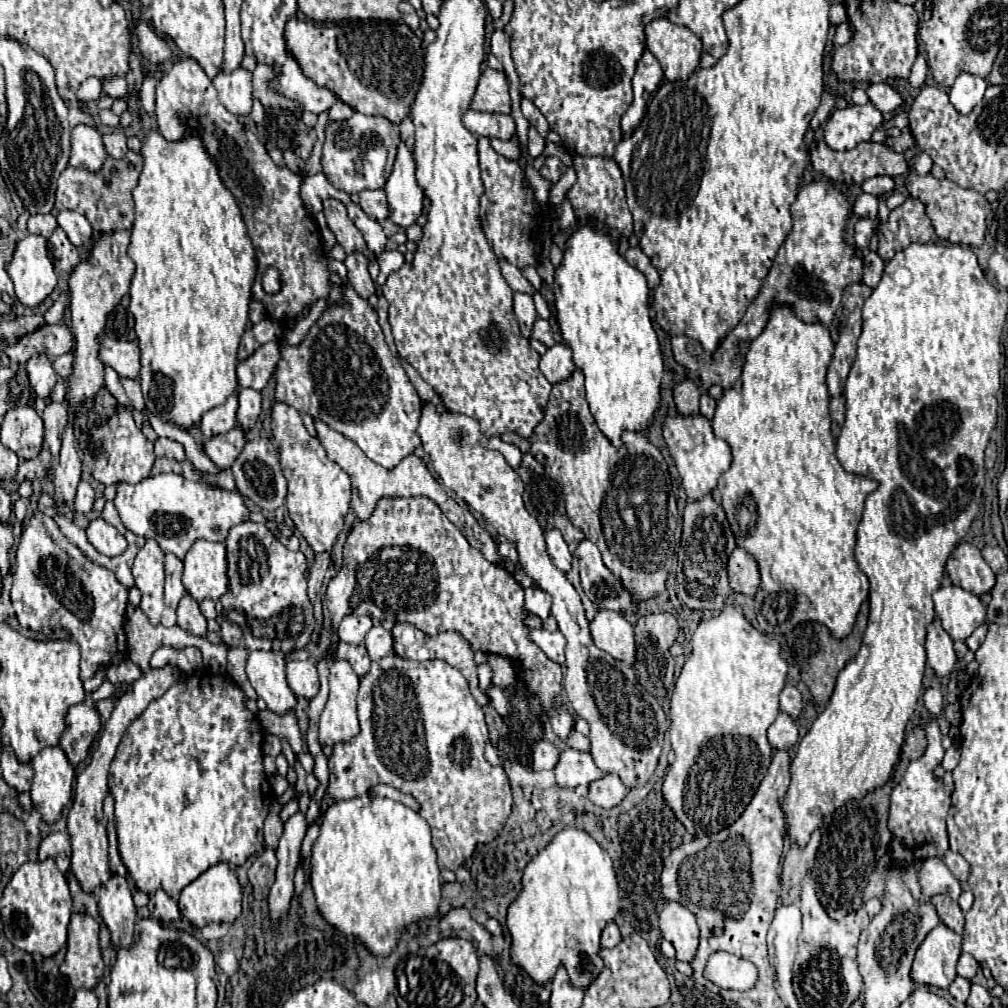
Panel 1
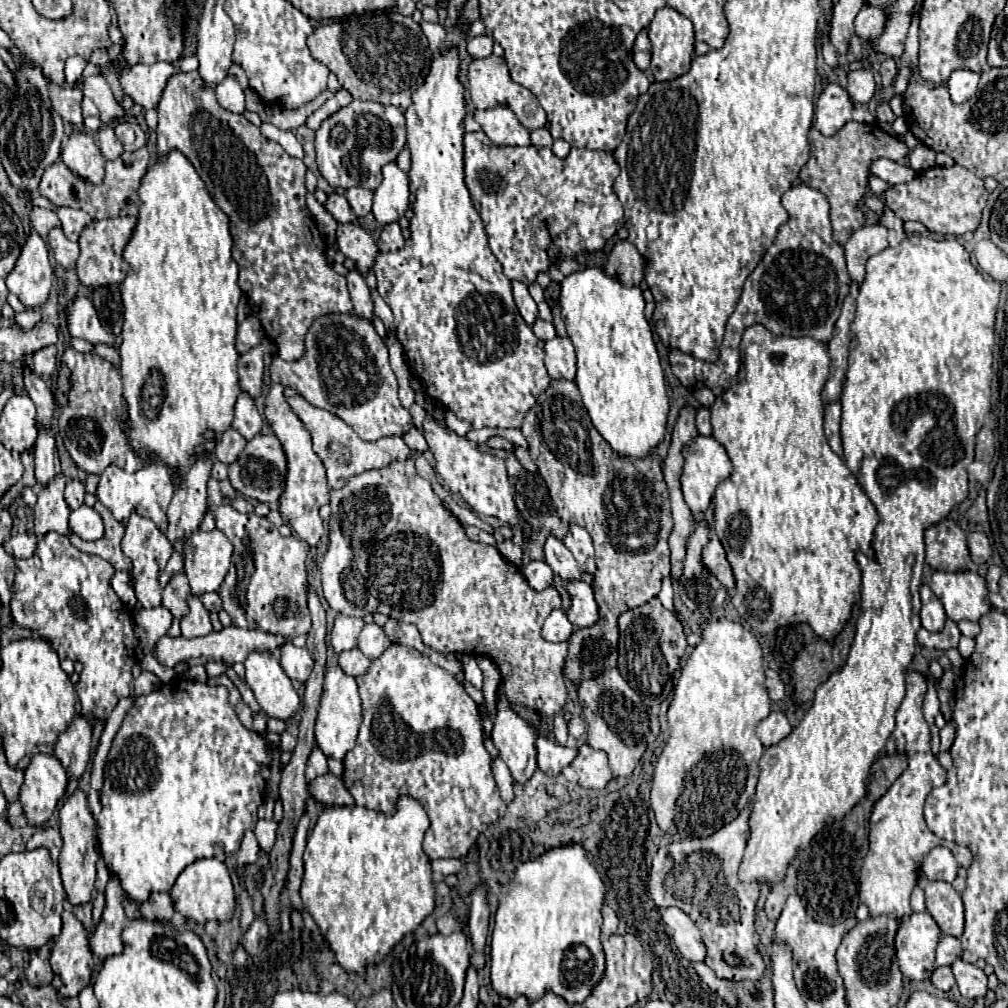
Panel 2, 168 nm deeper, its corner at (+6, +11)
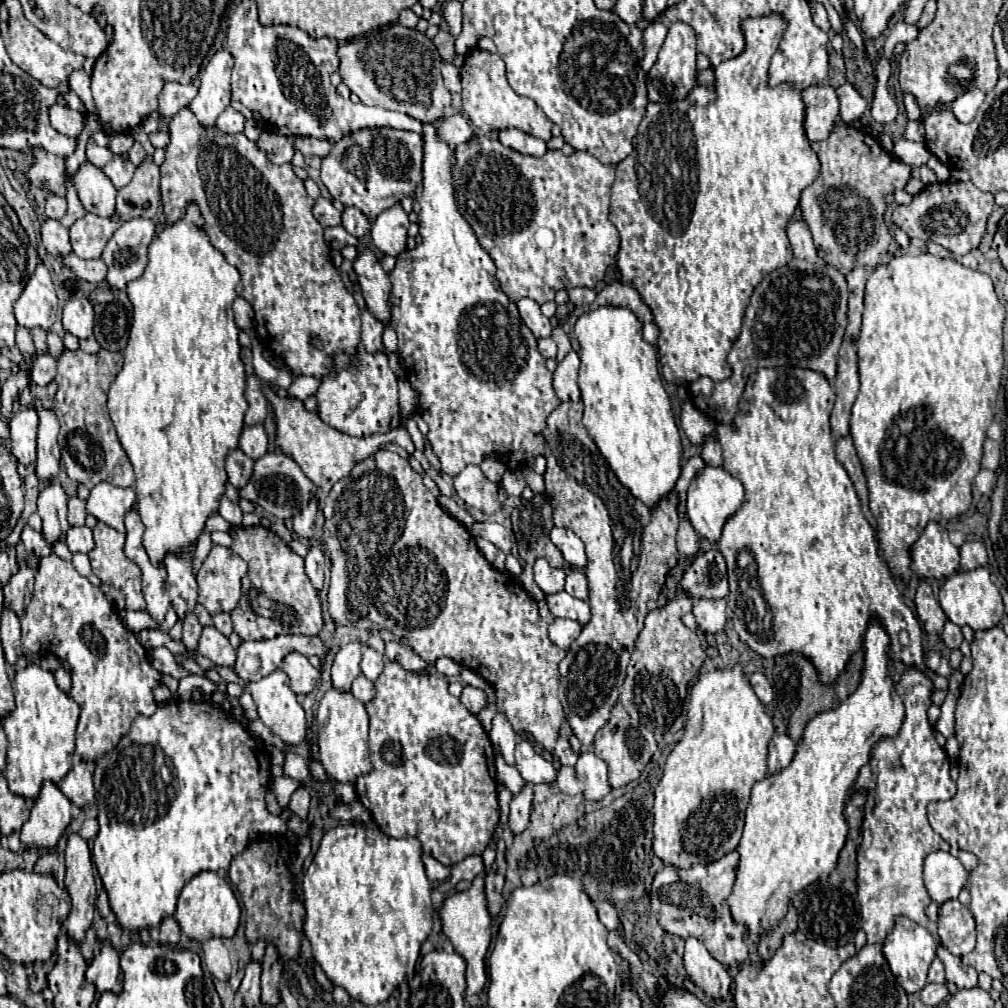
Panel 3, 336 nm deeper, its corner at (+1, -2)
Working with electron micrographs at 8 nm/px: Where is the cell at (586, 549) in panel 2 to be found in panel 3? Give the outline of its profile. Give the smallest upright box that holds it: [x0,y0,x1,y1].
[550,527,588,569]

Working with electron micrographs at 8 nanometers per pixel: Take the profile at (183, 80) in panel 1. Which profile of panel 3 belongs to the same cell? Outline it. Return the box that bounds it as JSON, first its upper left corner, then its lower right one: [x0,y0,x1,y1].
[160,107,360,377]

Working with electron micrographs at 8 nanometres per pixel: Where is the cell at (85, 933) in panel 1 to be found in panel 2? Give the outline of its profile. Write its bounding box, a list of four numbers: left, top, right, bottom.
[51,910,95,998]

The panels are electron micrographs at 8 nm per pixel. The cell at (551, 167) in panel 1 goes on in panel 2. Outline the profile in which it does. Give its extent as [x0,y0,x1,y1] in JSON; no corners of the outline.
[463,132,623,286]

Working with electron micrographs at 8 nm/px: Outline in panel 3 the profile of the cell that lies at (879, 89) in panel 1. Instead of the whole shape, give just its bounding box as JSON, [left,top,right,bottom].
[838,83,868,125]

